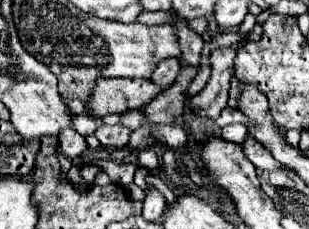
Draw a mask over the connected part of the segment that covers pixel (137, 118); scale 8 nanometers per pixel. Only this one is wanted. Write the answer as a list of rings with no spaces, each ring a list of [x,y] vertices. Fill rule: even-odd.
[[[127,110],[125,116],[123,116],[123,120],[121,120],[121,124],[125,124],[131,130],[139,128],[143,122],[145,122],[145,118],[143,118],[143,114],[139,110]]]

